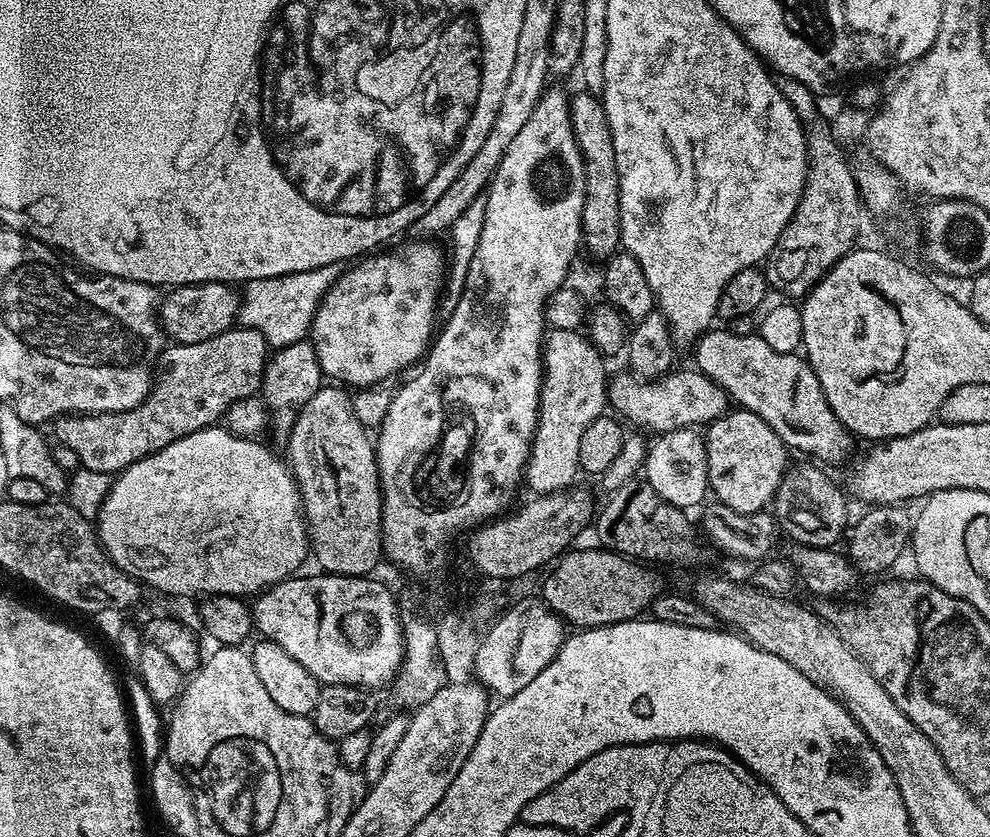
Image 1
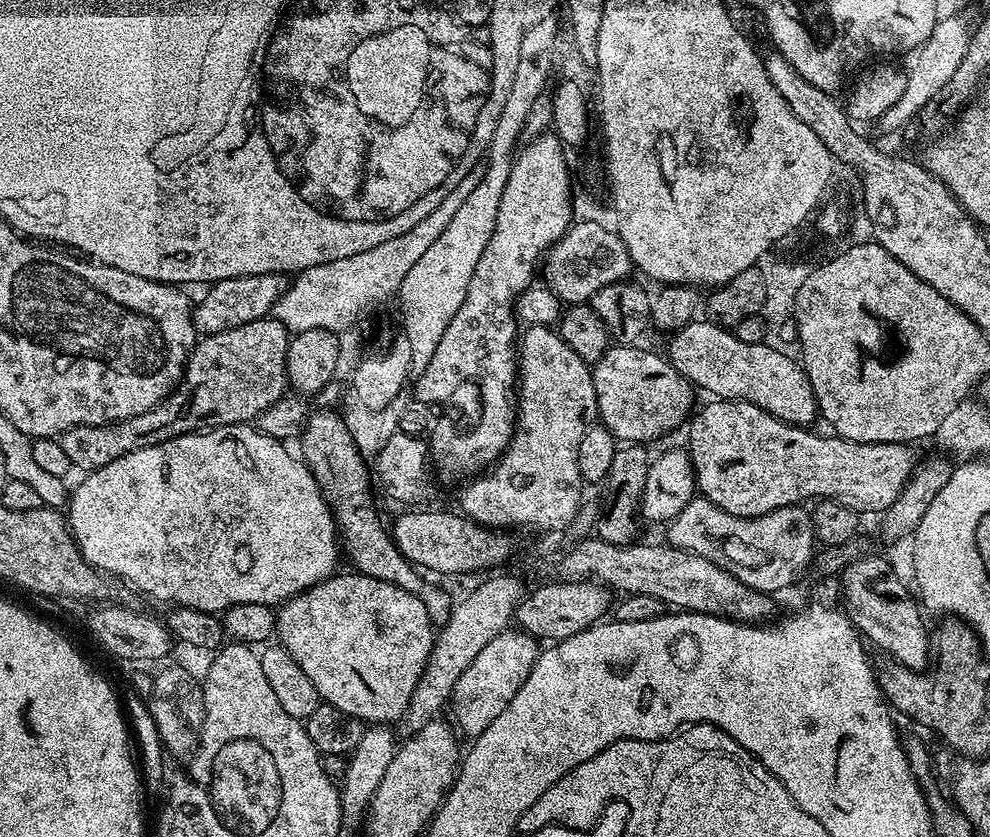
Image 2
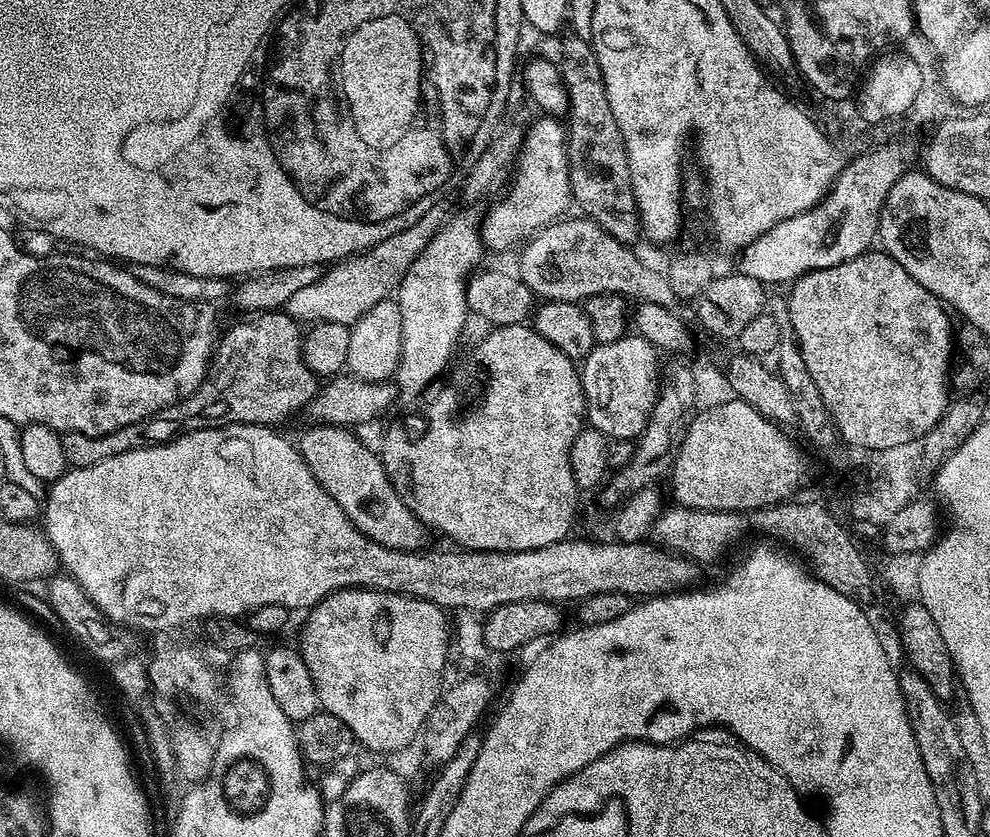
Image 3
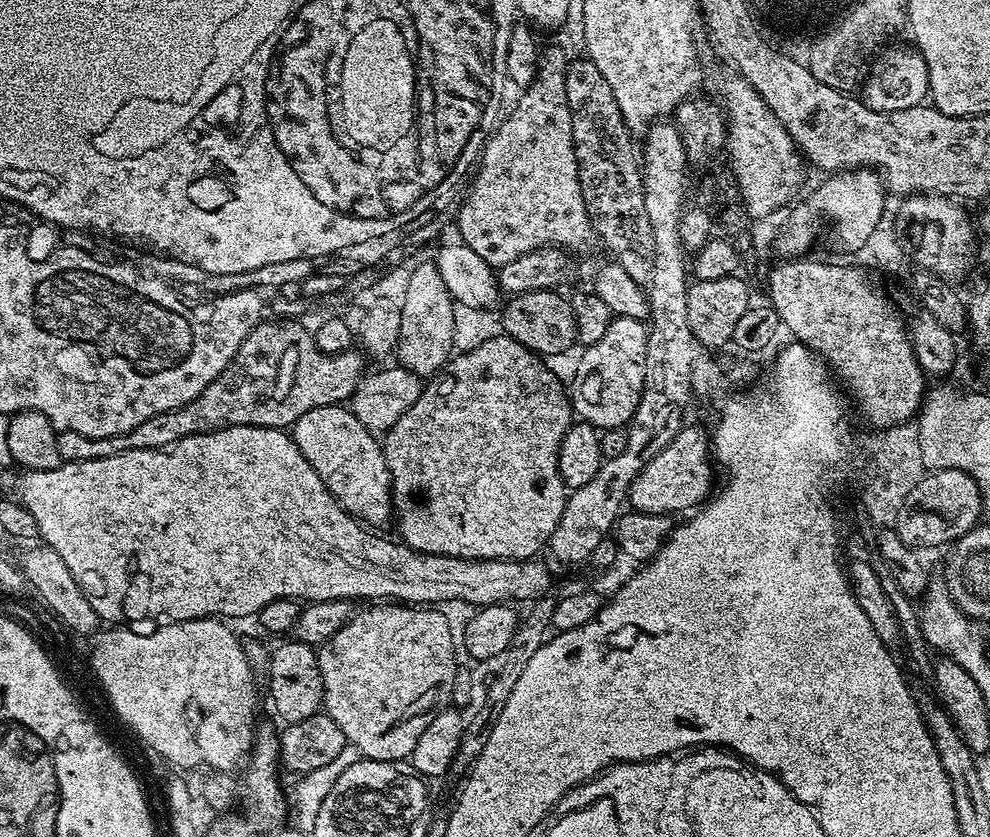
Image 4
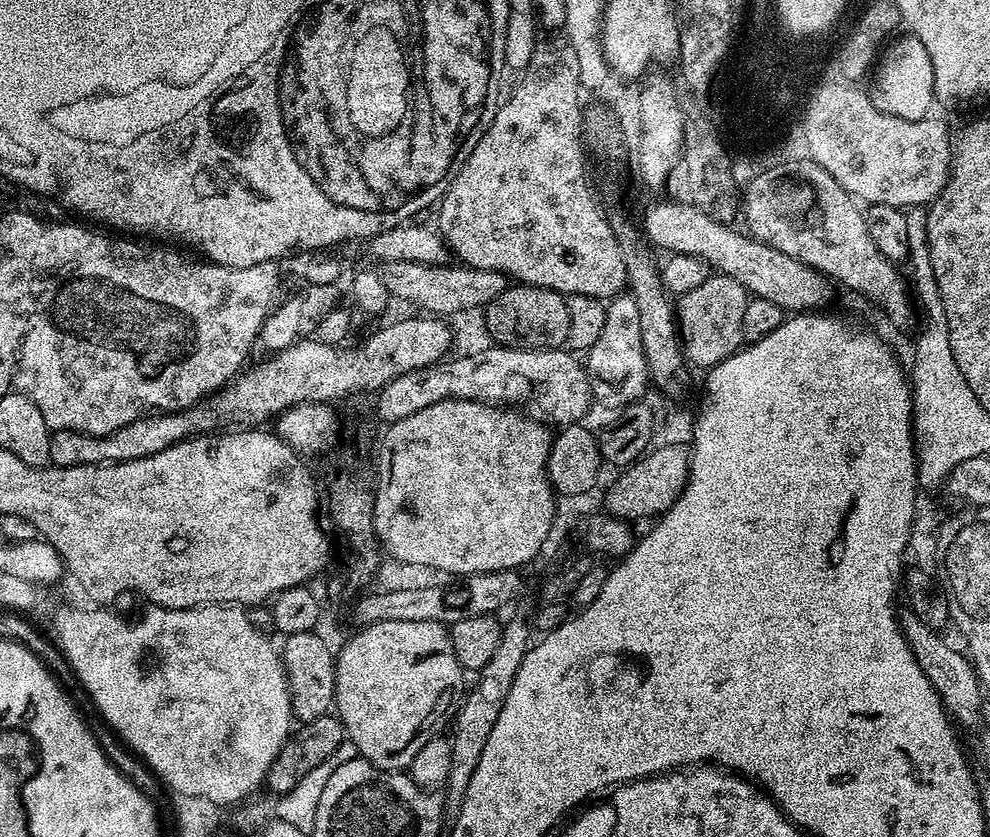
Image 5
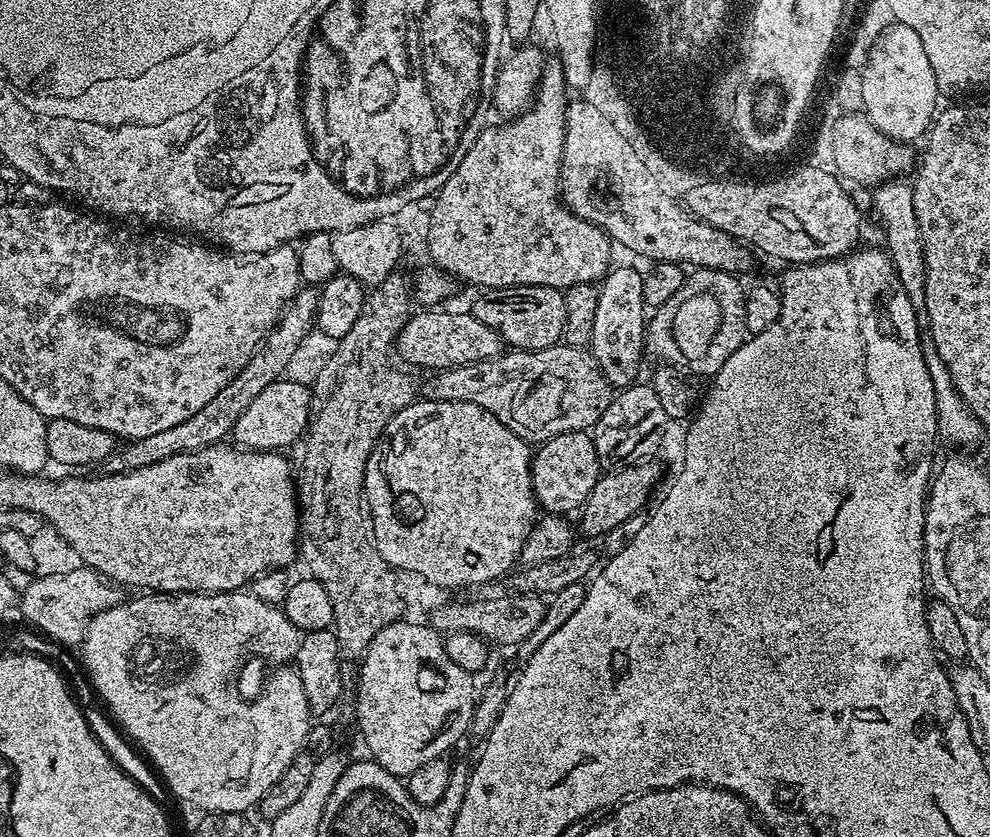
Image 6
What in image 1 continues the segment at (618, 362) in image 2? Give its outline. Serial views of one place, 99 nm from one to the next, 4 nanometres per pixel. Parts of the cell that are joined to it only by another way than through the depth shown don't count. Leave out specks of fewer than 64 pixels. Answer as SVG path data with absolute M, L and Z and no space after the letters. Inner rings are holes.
M673 370L667 376L647 382L631 374L613 375L608 385L608 403L611 411L625 425L633 424L636 427L633 429L643 430L645 433L652 432L651 434L707 426L729 411L730 397L713 380L706 378L706 374L698 370L691 371Z

